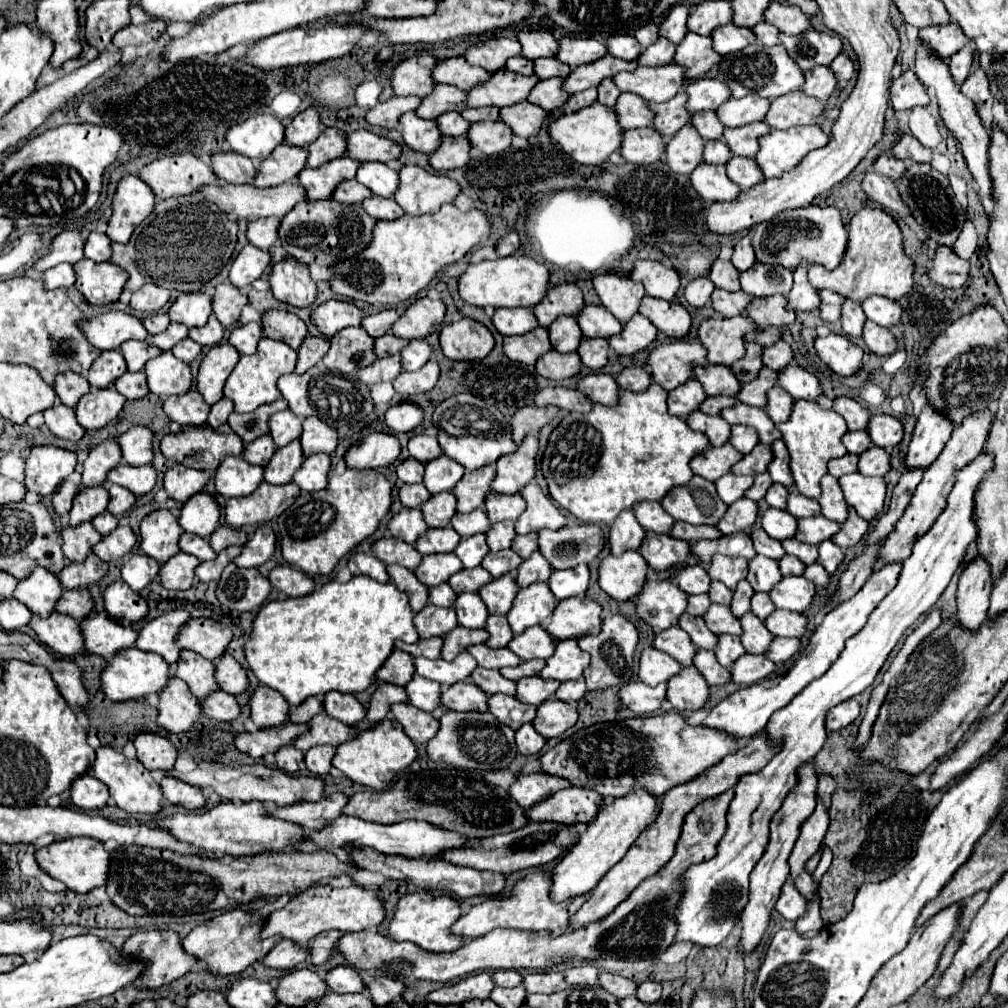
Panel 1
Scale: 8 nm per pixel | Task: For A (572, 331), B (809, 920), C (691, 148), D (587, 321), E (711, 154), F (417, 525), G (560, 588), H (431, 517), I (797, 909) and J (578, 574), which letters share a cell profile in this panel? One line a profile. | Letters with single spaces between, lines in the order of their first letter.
A
B
C
D
E
F
G J
H
I

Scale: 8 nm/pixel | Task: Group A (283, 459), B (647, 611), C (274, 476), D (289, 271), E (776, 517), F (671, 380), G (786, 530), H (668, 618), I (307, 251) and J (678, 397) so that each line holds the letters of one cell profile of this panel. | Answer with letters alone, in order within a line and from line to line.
A C
B H
D
E G
F
I
J

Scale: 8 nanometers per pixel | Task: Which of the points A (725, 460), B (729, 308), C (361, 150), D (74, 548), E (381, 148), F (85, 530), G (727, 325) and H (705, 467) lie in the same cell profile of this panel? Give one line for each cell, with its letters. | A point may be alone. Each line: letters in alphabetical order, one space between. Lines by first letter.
A H
B
C E
D F
G

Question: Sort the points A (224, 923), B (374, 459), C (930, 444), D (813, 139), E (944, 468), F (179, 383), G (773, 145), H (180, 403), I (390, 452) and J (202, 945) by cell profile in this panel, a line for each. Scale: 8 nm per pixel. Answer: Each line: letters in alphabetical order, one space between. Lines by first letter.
A J
B I
C
D G
E
F
H

